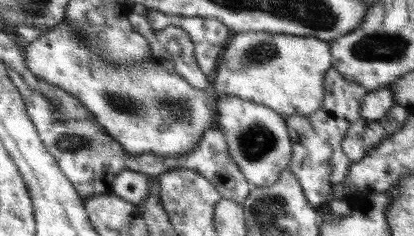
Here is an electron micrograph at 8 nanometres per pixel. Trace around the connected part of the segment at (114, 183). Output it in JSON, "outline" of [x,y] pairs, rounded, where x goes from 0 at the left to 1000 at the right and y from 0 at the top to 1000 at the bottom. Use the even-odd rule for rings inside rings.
{"outline":[[[300,720],[266,750],[263,797],[302,852],[319,856],[324,873],[331,873],[341,847],[350,847],[360,831],[365,767],[360,742]]]}

